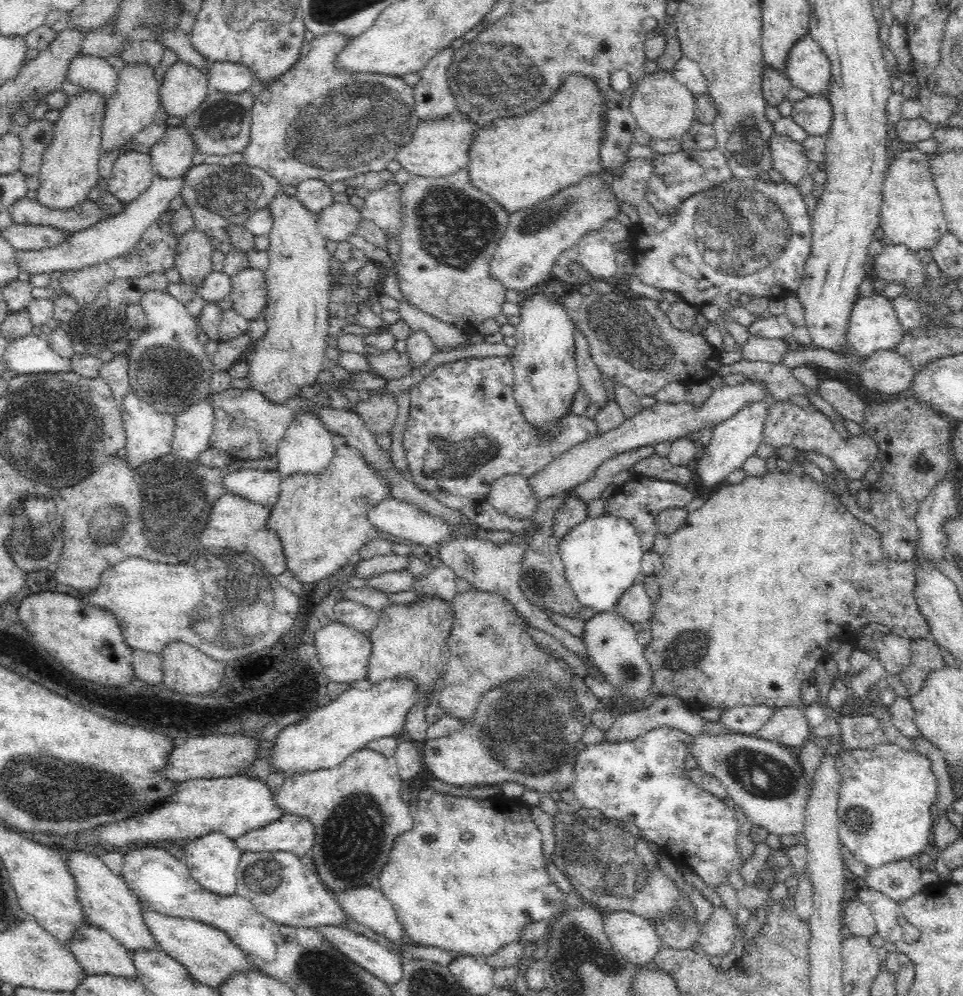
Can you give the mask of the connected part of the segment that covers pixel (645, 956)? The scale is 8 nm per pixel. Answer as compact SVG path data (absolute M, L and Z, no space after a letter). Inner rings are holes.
M632 912L603 914L606 937L621 958L647 966L661 948L660 938L650 920Z

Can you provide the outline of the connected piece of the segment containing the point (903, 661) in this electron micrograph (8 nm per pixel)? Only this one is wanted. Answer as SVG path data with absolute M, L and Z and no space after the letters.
M894 633L882 634L878 640L873 639L879 661L888 674L900 676L900 672L909 665L911 640Z

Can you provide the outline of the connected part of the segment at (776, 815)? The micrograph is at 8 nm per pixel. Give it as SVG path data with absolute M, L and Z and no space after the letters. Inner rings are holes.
M700 733L694 735L689 740L689 755L696 759L696 764L706 774L717 778L726 789L727 796L739 806L745 815L750 819L753 826L759 826L769 833L794 834L795 836L803 832L805 825L805 808L810 784L804 778L804 770L797 759L797 752L792 748L785 747L780 743L775 743L754 735L746 733Z

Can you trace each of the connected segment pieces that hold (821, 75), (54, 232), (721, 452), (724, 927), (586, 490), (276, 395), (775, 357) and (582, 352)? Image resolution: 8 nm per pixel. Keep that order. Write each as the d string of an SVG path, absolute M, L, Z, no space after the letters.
M808 34L792 46L784 75L791 85L805 90L809 95L823 94L831 82L831 63L822 47Z
M14 223L4 229L1 234L15 250L38 250L62 244L68 240L71 233L52 226Z
M768 399L744 406L729 420L724 420L724 422L714 427L710 442L707 444L708 446L704 448L704 452L702 452L702 455L700 455L696 462L695 474L698 476L700 484L704 484L704 486L724 484L732 471L743 469L744 462L750 456L756 455L756 450L758 450L759 444L762 442L763 429L766 426L770 401Z
M715 907L712 915L700 928L700 936L697 942L710 956L722 957L733 948L738 928L735 927L735 918L728 908Z
M644 446L630 452L622 452L612 459L606 460L592 476L574 488L574 495L588 502L593 498L608 494L612 488L612 477L619 472L628 470L636 462L656 454L655 446Z
M280 189L276 198L268 203L273 223L269 232L269 265L263 271L267 286L267 306L263 311L268 330L260 339L254 341L251 353L244 360L248 363L246 378L252 389L262 392L273 404L301 395L301 389L315 386L317 374L326 368L328 361L324 359L329 335L328 301L331 291L330 261L331 253L324 247L324 238L317 230L314 215L295 196L287 196Z
M750 335L743 344L743 358L752 361L781 363L782 355L793 343L788 339L764 338Z
M576 328L573 332L575 340L575 359L579 376L579 384L587 393L588 399L599 408L608 402L607 392L601 379L601 372L590 355L588 339Z

